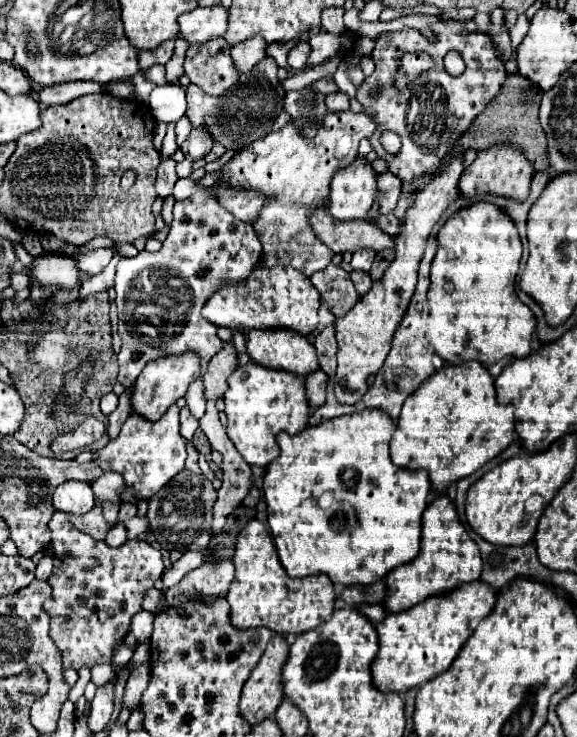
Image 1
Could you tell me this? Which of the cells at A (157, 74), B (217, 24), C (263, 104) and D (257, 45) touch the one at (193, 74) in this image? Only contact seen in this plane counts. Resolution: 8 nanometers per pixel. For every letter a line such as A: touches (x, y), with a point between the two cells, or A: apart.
A: apart
B: touches (206, 40)
C: touches (213, 95)
D: touches (234, 61)

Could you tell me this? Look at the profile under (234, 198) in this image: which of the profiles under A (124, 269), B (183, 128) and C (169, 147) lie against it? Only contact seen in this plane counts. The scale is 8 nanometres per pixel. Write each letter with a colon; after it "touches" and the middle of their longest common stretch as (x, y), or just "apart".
A: touches (231, 213)
B: apart
C: apart

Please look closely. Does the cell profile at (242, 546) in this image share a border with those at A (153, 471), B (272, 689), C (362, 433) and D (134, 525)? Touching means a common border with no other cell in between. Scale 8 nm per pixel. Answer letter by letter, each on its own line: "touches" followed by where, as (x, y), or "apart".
A: apart
B: touches (279, 633)
C: touches (283, 565)
D: apart

